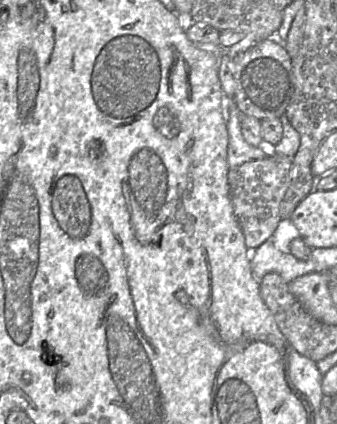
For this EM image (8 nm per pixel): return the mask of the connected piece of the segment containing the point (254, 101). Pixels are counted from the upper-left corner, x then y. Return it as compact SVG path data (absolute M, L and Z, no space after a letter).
M265 39L235 55L233 75L236 82L234 101L242 115L262 121L280 119L286 113L294 93L294 82L291 57L284 44Z

